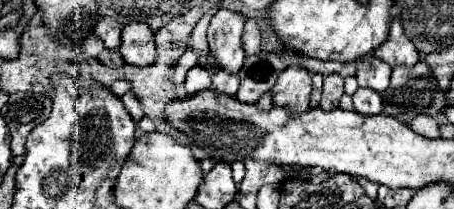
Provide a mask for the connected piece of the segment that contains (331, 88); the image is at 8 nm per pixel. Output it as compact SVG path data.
M329 75L325 77L323 83L323 97L321 97L321 109L323 111L331 111L335 107L339 107L339 99L343 95L343 77L339 75Z

